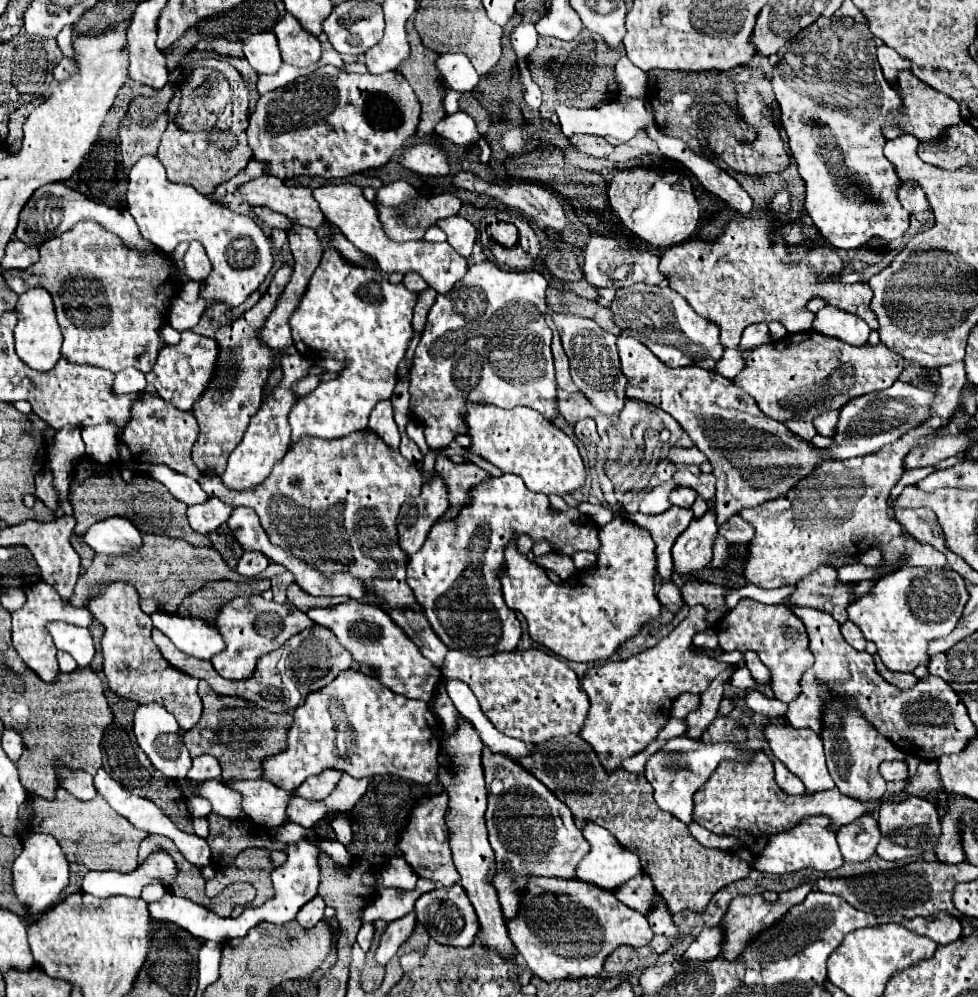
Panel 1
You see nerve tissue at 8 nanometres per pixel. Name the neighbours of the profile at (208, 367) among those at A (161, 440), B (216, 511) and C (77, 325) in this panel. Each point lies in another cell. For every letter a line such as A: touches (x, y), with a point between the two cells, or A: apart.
A: touches (168, 401)
B: apart
C: touches (156, 359)

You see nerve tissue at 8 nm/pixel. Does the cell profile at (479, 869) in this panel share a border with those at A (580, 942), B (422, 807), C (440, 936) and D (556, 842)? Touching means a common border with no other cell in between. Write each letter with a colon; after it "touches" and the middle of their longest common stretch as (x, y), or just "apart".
A: touches (511, 939)
B: touches (449, 835)
C: touches (473, 908)
D: touches (486, 796)

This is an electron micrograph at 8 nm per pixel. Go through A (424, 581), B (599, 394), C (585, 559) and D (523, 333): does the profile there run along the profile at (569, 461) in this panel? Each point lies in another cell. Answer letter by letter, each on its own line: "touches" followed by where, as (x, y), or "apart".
A: touches (525, 484)
B: apart
C: apart
D: touches (503, 408)

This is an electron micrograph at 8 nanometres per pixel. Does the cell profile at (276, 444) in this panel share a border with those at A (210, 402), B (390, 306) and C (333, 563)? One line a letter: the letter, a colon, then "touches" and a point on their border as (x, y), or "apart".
A: touches (243, 436)
B: touches (289, 422)
C: touches (260, 483)

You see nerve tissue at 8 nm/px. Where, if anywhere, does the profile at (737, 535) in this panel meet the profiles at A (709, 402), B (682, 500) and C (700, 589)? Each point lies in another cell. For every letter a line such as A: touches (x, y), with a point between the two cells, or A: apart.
A: touches (728, 519)
B: apart
C: apart

